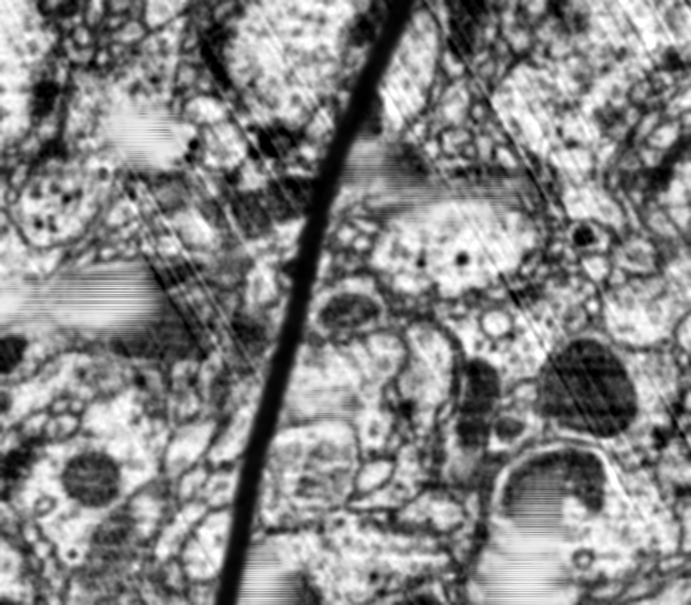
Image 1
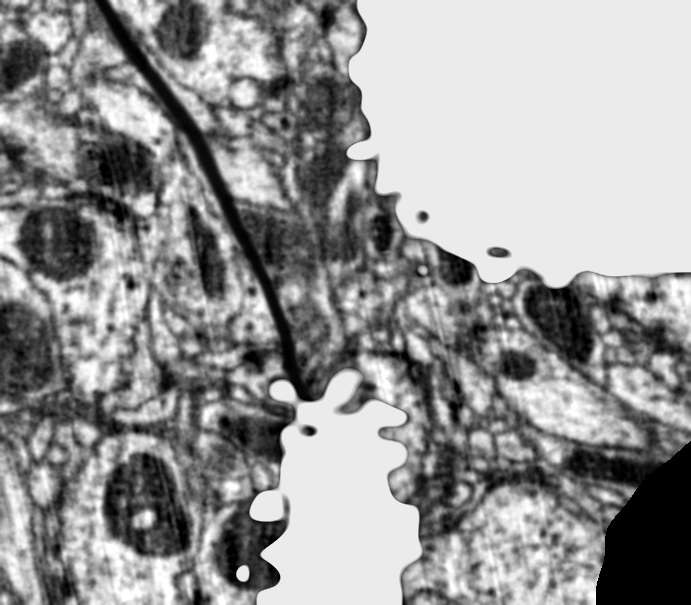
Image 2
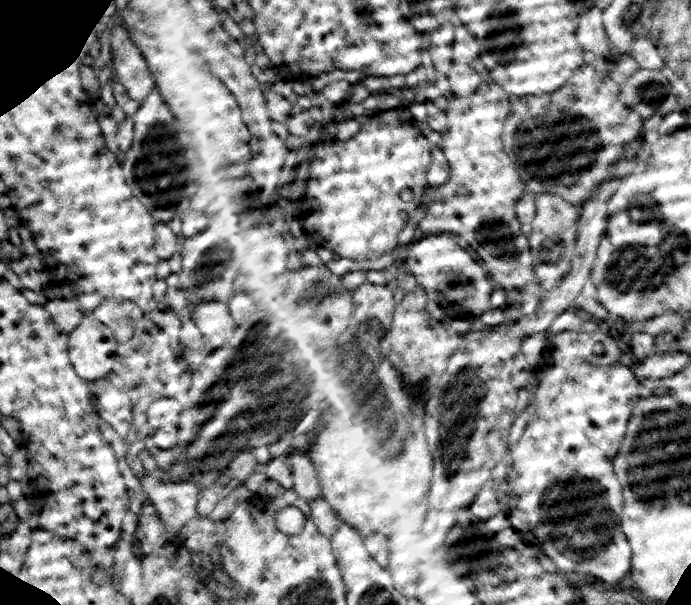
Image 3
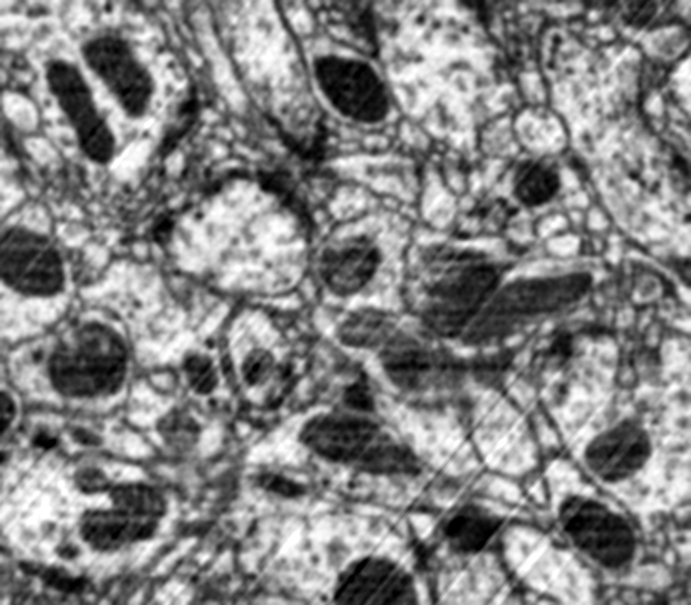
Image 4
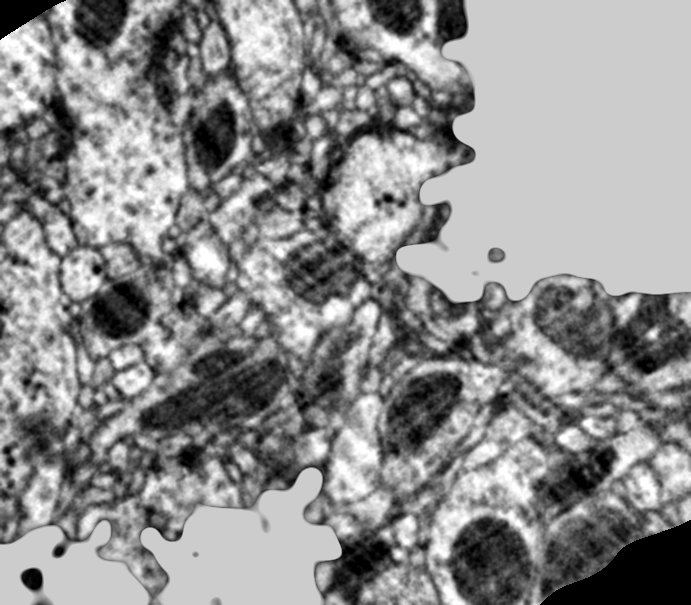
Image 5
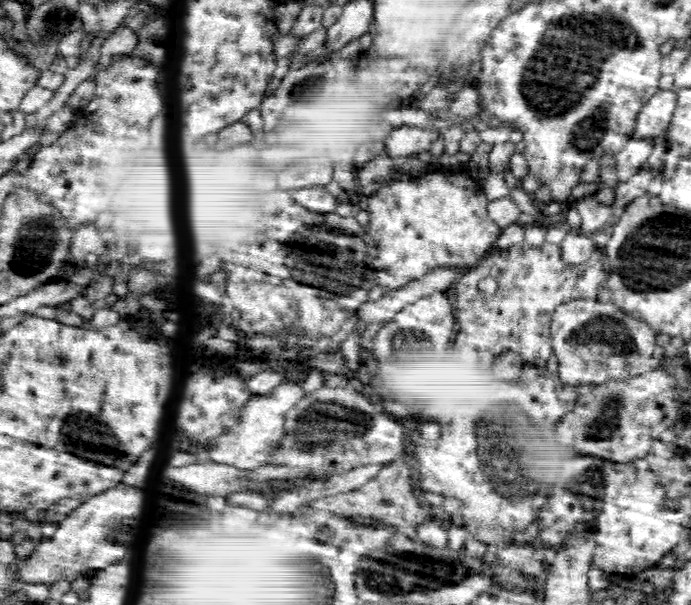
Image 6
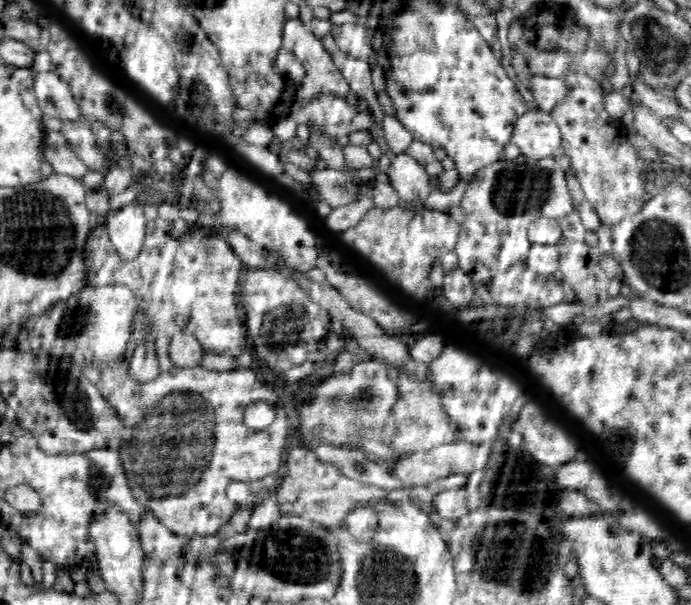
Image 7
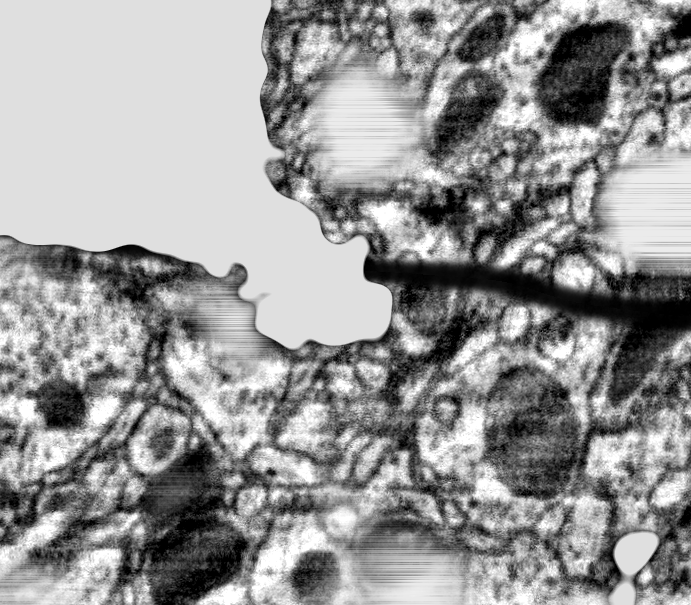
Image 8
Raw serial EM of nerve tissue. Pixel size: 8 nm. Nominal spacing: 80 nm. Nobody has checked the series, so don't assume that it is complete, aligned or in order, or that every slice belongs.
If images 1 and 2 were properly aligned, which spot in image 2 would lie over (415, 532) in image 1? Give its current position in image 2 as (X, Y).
(118, 366)

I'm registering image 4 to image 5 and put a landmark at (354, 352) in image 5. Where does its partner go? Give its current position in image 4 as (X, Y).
(366, 348)

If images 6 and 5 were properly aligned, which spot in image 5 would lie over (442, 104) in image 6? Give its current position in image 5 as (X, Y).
(324, 76)

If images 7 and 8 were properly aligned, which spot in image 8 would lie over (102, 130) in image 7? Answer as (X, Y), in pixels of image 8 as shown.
(605, 173)

